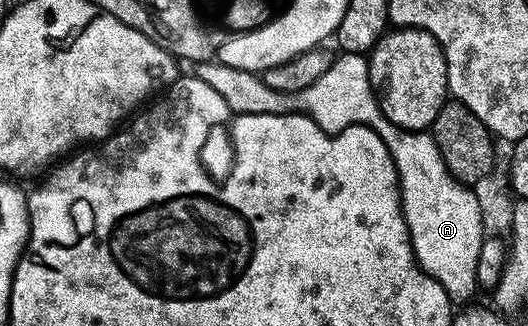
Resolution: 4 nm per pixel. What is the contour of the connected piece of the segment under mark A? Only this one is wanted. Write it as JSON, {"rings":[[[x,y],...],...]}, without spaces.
{"rings":[[[339,53],[334,63],[316,80],[316,84],[308,84],[299,94],[292,94],[275,90],[272,86],[266,86],[261,77],[253,70],[237,70],[228,68],[223,62],[211,60],[202,62],[195,70],[193,77],[204,80],[208,88],[216,88],[222,97],[222,105],[227,111],[234,110],[235,115],[240,114],[280,114],[289,115],[290,110],[299,106],[311,119],[313,125],[319,126],[325,134],[336,135],[349,126],[367,126],[384,140],[388,152],[394,158],[398,169],[398,184],[402,192],[402,215],[406,217],[406,223],[410,229],[410,243],[414,245],[414,255],[418,258],[418,265],[428,276],[432,276],[448,292],[451,303],[466,302],[473,296],[474,290],[479,289],[476,266],[480,260],[480,250],[484,241],[482,234],[482,206],[478,203],[479,195],[473,194],[469,185],[457,182],[457,180],[446,170],[444,160],[440,156],[440,148],[436,148],[434,135],[430,132],[419,132],[417,130],[405,130],[394,126],[384,116],[384,112],[378,107],[378,98],[374,89],[370,87],[370,64],[363,55]]]}

